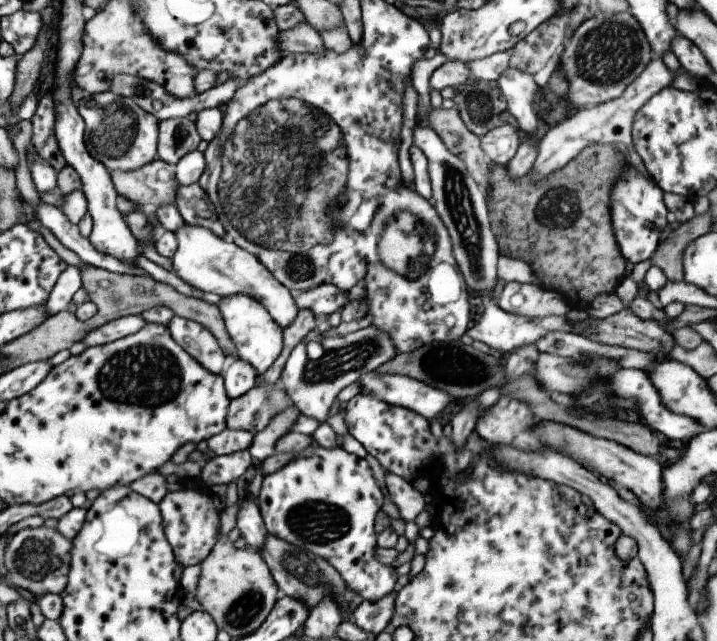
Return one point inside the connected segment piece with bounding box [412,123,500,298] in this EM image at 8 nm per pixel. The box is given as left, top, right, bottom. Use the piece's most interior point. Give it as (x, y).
(460, 204)

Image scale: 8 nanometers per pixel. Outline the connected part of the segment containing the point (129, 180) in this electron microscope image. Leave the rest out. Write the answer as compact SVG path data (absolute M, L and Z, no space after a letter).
M155 159L144 164L137 170L121 172L115 170L110 173L110 179L117 194L120 194L132 203L143 208L159 208L163 204L174 204L175 190L177 190L176 178L173 176L174 165Z

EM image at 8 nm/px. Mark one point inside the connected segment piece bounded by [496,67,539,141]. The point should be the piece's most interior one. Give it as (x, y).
(519, 90)

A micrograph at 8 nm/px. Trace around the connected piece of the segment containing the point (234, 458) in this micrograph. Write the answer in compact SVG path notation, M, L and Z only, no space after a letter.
M247 449L228 455L214 455L200 467L200 478L205 488L213 484L229 484L243 476L255 461Z

